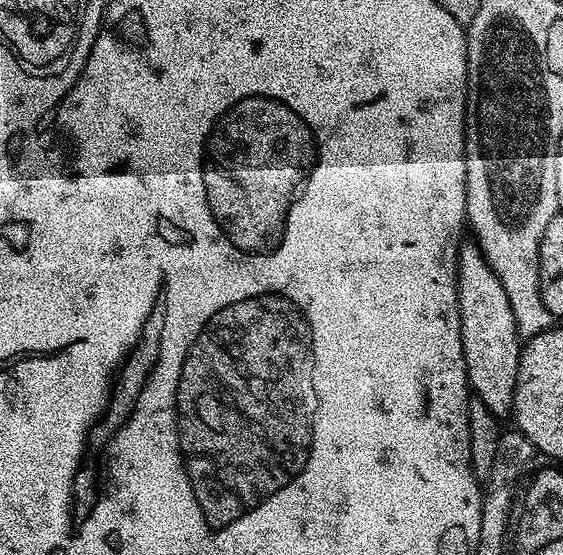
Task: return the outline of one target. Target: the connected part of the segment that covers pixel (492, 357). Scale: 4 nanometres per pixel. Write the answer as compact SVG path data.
M461 244L456 286L469 390L475 400L484 403L497 419L507 418L512 411L512 400L518 383L522 338L516 332L514 311L510 311L506 290L502 288L502 283L498 283L498 275L494 275L490 263L486 263L479 245Z

